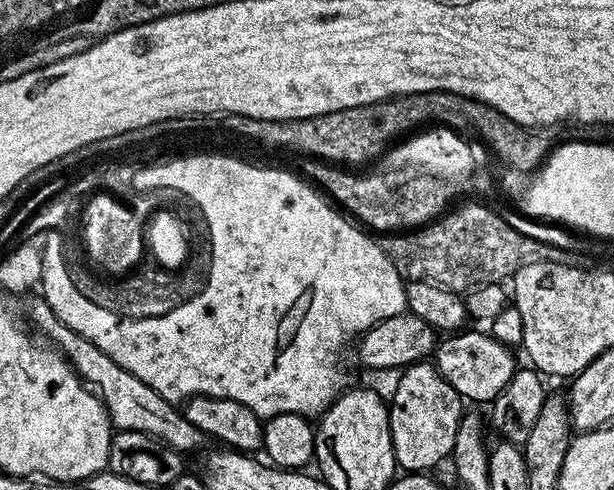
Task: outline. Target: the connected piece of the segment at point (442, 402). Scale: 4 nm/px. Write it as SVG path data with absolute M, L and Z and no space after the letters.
M431 361L403 367L400 376L388 407L396 464L404 472L428 472L431 466L438 465L443 458L445 461L451 455L462 415L462 399Z

